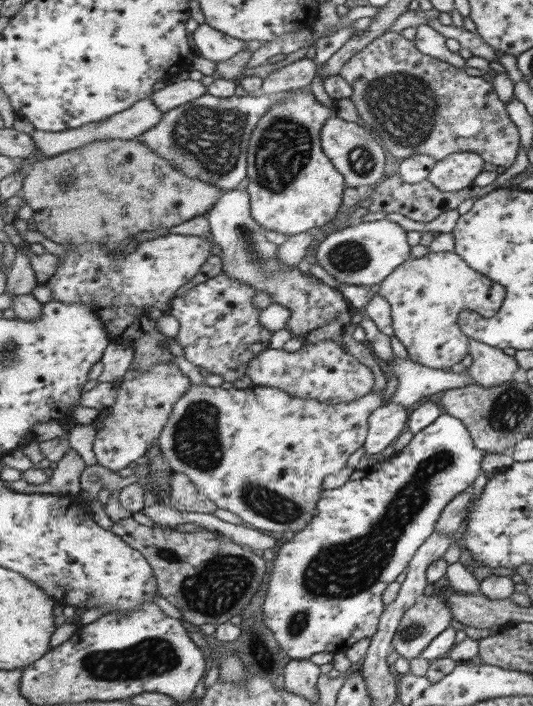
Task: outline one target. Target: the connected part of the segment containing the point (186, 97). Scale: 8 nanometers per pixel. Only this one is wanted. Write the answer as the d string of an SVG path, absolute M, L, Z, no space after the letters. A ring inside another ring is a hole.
M186 79L161 85L151 96L159 110L166 113L178 106L186 105L192 100L205 96L208 93L207 89L208 87L200 80Z

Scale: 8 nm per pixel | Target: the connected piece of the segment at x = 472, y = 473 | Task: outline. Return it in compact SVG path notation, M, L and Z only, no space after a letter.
M444 412L431 426L414 435L406 447L390 456L388 460L373 463L365 469L357 469L347 481L347 484L344 484L341 488L331 490L325 488L321 500L318 502L316 518L303 530L293 533L292 539L282 544L271 563L271 571L267 579L268 593L264 604L264 621L273 631L274 637L281 648L285 649L292 659L308 659L320 652L344 652L363 638L373 638L377 634L382 614L386 609L385 604L383 604L383 592L387 590L389 584L393 584L399 578L401 572L408 568L413 556L417 554L417 550L427 542L427 538L433 534L433 530L436 530L436 525L442 518L447 505L458 494L471 488L473 482L481 476L484 472L482 462L487 455L486 450L481 450L474 445L470 430L463 422L459 422L455 415Z

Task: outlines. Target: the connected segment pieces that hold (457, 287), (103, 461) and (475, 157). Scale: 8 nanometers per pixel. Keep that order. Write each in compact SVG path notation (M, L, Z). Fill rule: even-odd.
M430 252L423 257L411 257L395 273L380 284L378 293L393 308L395 336L405 346L408 356L423 366L451 370L470 354L470 338L463 332L459 315L467 309L480 313L484 318L494 318L503 307L507 289L485 274L473 270L457 252Z
M173 362L153 366L151 371L130 368L117 383L119 398L116 405L101 411L104 427L96 434L94 451L98 464L113 472L121 472L131 462L143 459L149 447L160 444L160 436L170 414L191 388L189 376L185 376Z
M476 152L453 153L436 163L427 180L444 191L454 193L476 182L483 172L485 161Z

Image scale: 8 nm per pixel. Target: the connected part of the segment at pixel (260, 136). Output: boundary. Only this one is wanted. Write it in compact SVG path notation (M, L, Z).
M299 89L296 91L291 91L287 93L287 96L279 101L277 104L274 104L258 122L258 126L255 127L255 130L250 138L250 148L247 150L248 153L248 186L246 188L250 193L251 197L251 206L252 214L258 220L260 225L263 225L266 230L274 230L279 234L289 236L297 236L299 234L307 234L311 228L317 228L317 226L323 226L327 222L331 222L335 218L335 214L345 207L344 205L344 192L348 187L346 185L346 178L344 174L334 165L334 162L326 155L326 152L322 147L322 130L326 125L326 122L330 120L331 117L335 116L334 108L327 108L315 98L315 94L305 89Z

